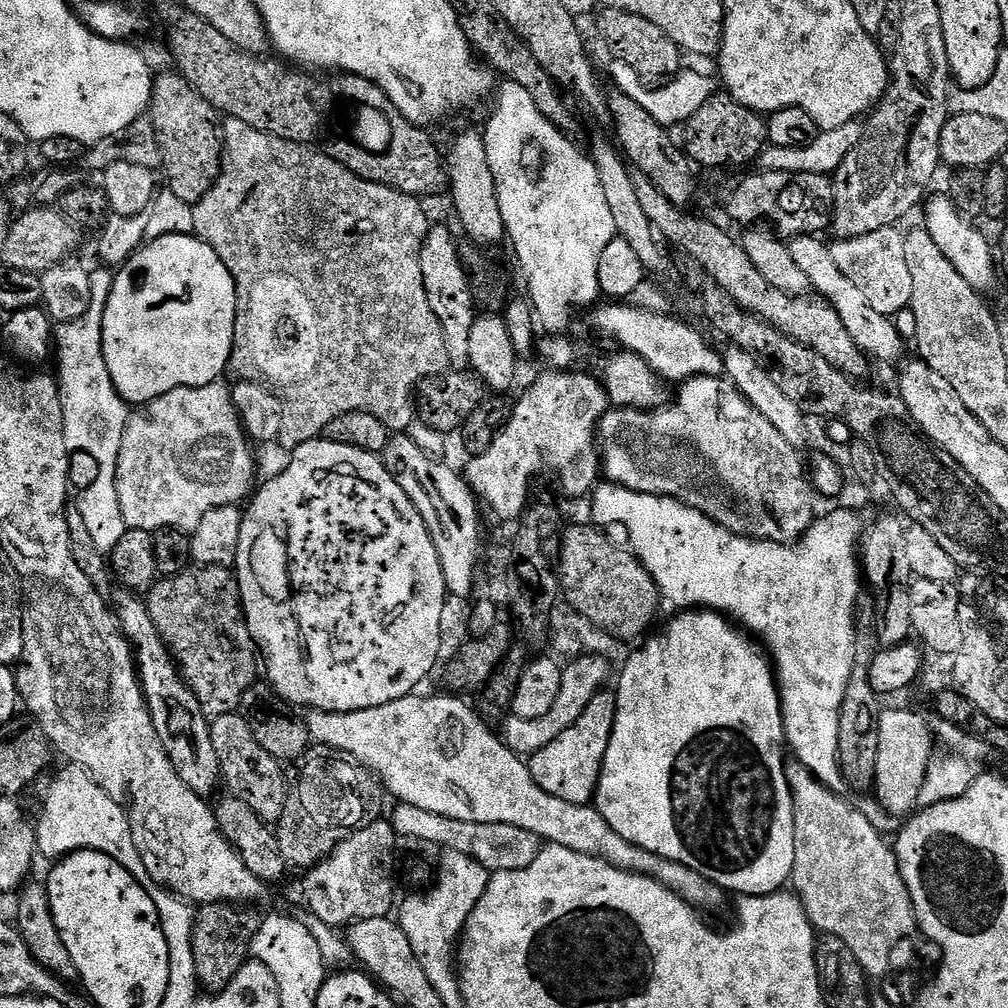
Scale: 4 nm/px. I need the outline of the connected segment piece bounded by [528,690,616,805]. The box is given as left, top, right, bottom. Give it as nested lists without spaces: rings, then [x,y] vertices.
[[[606,691],[596,693],[575,723],[529,757],[529,775],[540,791],[548,796],[567,804],[587,805],[593,799],[616,712],[615,695]]]

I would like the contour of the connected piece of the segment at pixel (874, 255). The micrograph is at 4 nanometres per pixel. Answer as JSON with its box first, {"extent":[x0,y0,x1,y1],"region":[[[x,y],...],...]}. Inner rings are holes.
{"extent":[832,229,915,317],"region":[[[882,229],[857,239],[860,244],[852,243],[852,248],[840,248],[840,252],[832,255],[835,271],[839,274],[841,272],[864,295],[865,302],[877,312],[878,317],[895,317],[895,312],[909,307],[915,286],[905,261],[908,252],[901,249],[901,241],[897,235]],[[892,268],[896,268],[896,292],[888,292],[888,272],[892,272]]]}

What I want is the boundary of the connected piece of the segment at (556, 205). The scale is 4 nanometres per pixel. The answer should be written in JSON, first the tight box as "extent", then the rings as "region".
{"extent":[484,81,617,334],"region":[[[503,81],[496,110],[491,116],[486,130],[484,142],[489,162],[489,168],[495,184],[530,184],[534,190],[534,202],[542,202],[540,212],[546,214],[546,220],[540,222],[540,238],[544,238],[544,286],[538,280],[532,280],[534,298],[530,301],[535,317],[544,332],[552,334],[565,331],[569,324],[566,322],[566,310],[575,311],[579,306],[588,306],[601,297],[597,270],[604,250],[617,237],[612,211],[608,206],[604,190],[597,179],[591,159],[582,153],[568,140],[564,140],[564,132],[550,121],[549,117],[541,114],[534,104],[533,96],[526,88]]]}

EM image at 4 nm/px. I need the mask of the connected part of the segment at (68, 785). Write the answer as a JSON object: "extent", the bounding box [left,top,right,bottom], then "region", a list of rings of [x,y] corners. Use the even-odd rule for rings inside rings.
{"extent":[35,776,140,862],"region":[[[60,776],[48,790],[44,800],[44,809],[40,812],[40,821],[35,824],[35,847],[39,855],[63,858],[71,852],[104,852],[107,856],[121,862],[140,860],[139,850],[131,836],[131,822],[124,808],[115,804],[87,776]]]}

